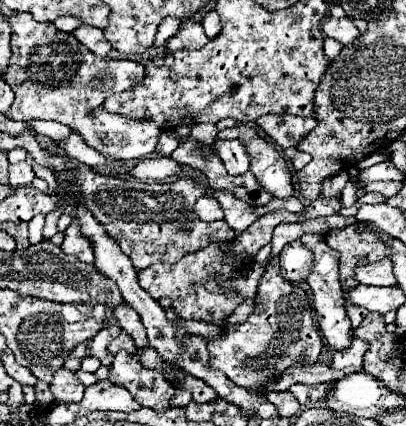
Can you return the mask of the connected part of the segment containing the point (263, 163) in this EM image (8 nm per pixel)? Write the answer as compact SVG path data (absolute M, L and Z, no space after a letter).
M236 124L218 132L216 140L230 140L236 138L244 144L250 156L250 172L256 176L260 186L268 190L274 198L288 200L294 196L292 174L288 170L288 162L278 154L278 150L260 138L250 126Z

